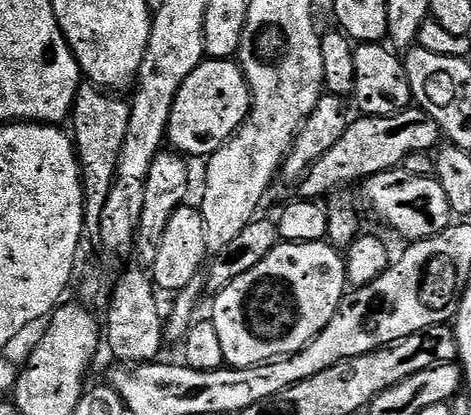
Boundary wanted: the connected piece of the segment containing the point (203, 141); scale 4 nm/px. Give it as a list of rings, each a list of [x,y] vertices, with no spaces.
[[[204,58],[181,82],[173,110],[169,114],[166,143],[184,157],[206,158],[226,144],[251,115],[251,87],[243,69],[234,59],[212,60]]]

